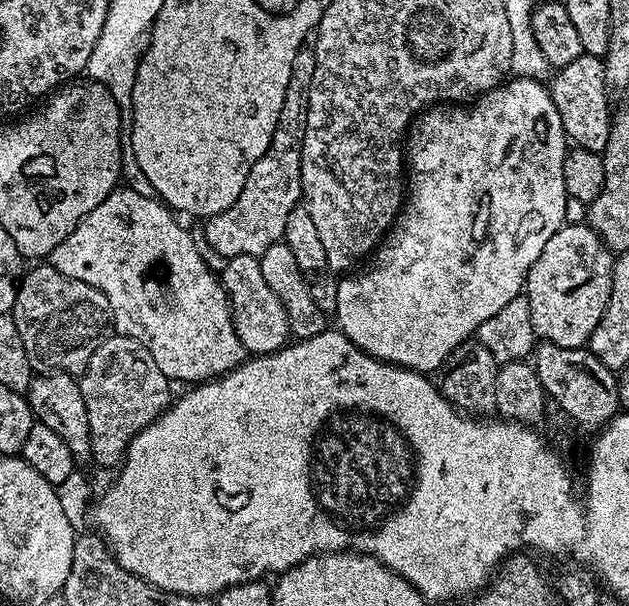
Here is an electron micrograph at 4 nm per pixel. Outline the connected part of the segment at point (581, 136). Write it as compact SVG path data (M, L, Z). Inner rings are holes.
M581 52L579 59L560 66L552 74L548 91L553 96L555 111L559 111L559 119L563 123L566 138L578 149L604 154L607 139L611 139L613 122L611 105L609 109L611 94L605 85L604 60L590 53Z

